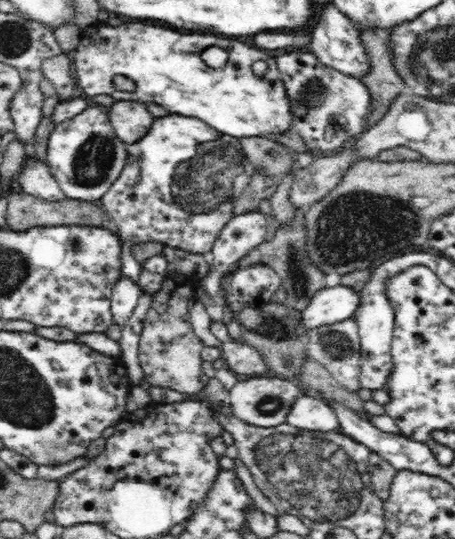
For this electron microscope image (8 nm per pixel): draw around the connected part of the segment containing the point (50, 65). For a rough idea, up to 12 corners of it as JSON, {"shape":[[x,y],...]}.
{"shape":[[71,54],[42,60],[41,70],[60,96],[72,99],[77,81]]}

